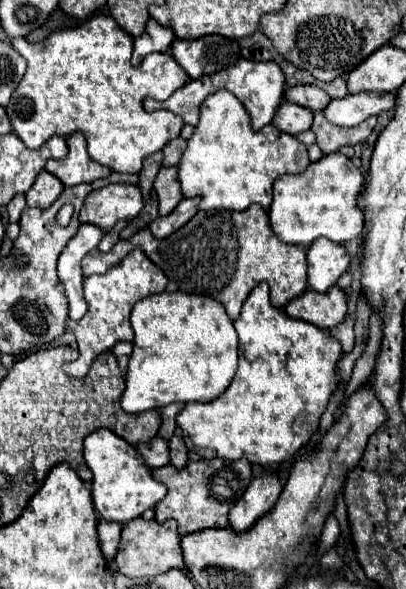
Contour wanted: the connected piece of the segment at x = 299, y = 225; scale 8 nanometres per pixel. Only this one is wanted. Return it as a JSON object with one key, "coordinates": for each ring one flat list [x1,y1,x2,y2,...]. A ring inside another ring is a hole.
{"coordinates":[[340,152,324,156,300,174,280,176,274,182,274,202,268,214,276,238,298,246,310,246,320,236,338,244,356,238,364,224,362,212,356,208,356,196,362,186,362,172]]}

